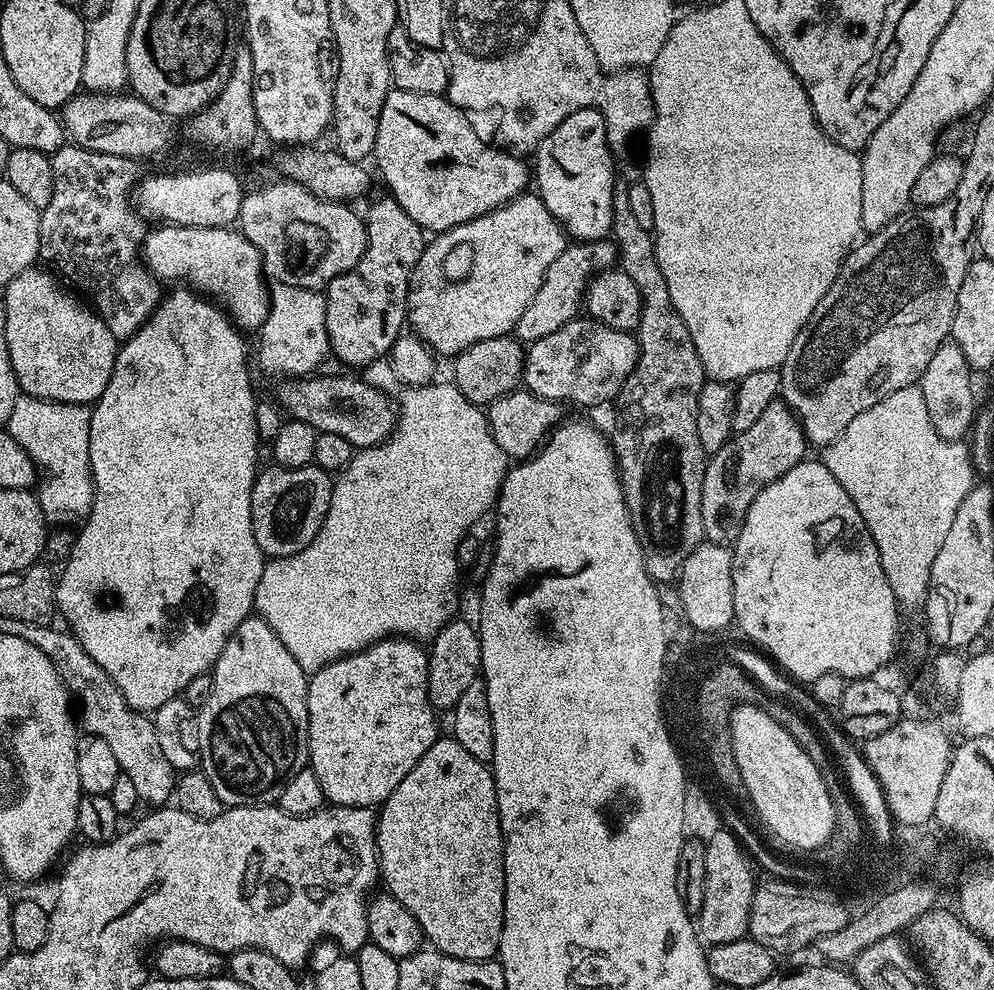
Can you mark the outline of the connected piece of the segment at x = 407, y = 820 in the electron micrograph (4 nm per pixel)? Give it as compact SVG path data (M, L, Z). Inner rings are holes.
M437 738L422 754L422 758L394 786L394 790L379 805L376 818L376 854L380 858L380 880L385 884L387 895L398 898L410 914L418 922L418 926L424 932L424 939L435 951L444 952L447 956L453 956L459 960L491 960L500 951L500 939L502 938L502 922L504 921L504 835L500 829L500 815L498 814L498 802L496 801L496 780L492 776L491 767L485 761L474 758L454 738Z

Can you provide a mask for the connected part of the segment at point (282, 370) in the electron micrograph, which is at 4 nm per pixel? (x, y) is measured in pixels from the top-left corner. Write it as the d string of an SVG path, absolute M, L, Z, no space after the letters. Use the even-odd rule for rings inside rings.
M273 283L268 289L269 313L261 324L260 368L268 376L303 378L311 376L324 359L329 359L324 292L302 286Z

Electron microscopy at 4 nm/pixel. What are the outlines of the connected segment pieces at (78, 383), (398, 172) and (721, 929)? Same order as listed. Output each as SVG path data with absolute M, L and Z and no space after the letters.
M40 266L27 268L2 288L2 306L6 310L6 346L10 350L10 363L19 391L39 400L95 405L102 390L106 390L106 382L110 382L118 341L110 330L106 330L106 322L102 322L102 318L83 299L75 300L67 292L69 289L51 271L48 272L43 272Z
M393 90L389 92L386 102L382 102L374 160L388 183L387 191L392 199L399 202L402 210L406 210L406 214L410 214L420 228L432 234L445 232L501 208L521 195L527 189L524 187L530 184L529 165L527 168L516 157L519 155L503 147L488 148L487 142L476 133L475 126L468 119L470 116L465 109L455 108L443 95Z
M721 827L714 838L704 842L706 850L706 898L698 914L698 935L705 945L738 942L749 935L752 900L758 882L752 877L753 861L739 837L727 827Z

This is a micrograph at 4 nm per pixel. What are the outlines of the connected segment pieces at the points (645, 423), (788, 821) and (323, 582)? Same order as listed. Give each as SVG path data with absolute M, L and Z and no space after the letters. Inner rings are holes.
M624 186L617 187L614 194L614 218L610 236L616 246L619 267L640 291L640 325L634 329L636 343L640 345L640 357L634 370L620 387L620 395L614 401L616 429L610 432L610 443L616 454L616 467L620 473L624 501L632 516L636 535L641 539L640 549L648 575L657 582L672 582L679 577L684 563L688 561L698 543L697 537L668 536L668 528L664 524L672 524L676 520L675 500L685 500L696 510L702 506L702 478L706 467L706 453L699 442L697 417L699 394L706 377L698 350L690 338L690 330L686 330L686 322L682 322L682 318L674 311L674 302L670 302L666 278L662 278L662 270L656 261L653 233L638 226L634 214L630 214L628 190Z
M743 708L742 714L737 715L735 737L739 769L744 772L746 787L752 788L754 802L760 806L756 814L759 823L764 823L778 839L785 840L796 848L823 849L835 830L835 808L827 790L827 782L811 760L811 755L803 748L795 748L792 740L787 740L784 732L778 731L776 724L768 721L768 716L754 714L753 708Z
M431 382L420 387L401 387L400 404L398 400L398 415L395 428L393 428L388 439L382 441L382 443L376 444L372 448L359 449L359 451L353 455L351 462L335 477L332 485L332 497L330 498L330 510L326 510L326 518L322 522L322 526L318 530L314 542L310 542L310 546L306 546L306 550L302 550L298 554L294 554L293 556L278 556L269 559L267 563L265 563L264 569L262 570L262 578L258 578L258 590L256 591L256 602L254 605L255 615L260 616L270 626L270 630L274 630L274 634L278 634L278 638L282 638L282 646L286 646L286 650L290 650L290 654L294 654L294 662L298 662L298 666L302 666L302 670L306 674L317 672L318 669L325 668L326 665L332 664L345 656L350 656L353 652L360 652L363 648L370 648L374 644L379 644L381 640L404 637L417 642L431 641L457 615L456 579L460 576L462 565L459 558L456 557L456 551L460 543L464 540L464 537L473 531L472 527L474 527L487 512L489 515L489 513L493 511L495 502L500 496L500 487L504 481L504 476L508 473L510 467L510 460L509 457L504 455L502 446L498 446L498 442L494 442L494 434L488 425L488 417L485 409L479 404L470 403L470 401L457 390L455 383L447 383L448 384L438 384L438 382Z

